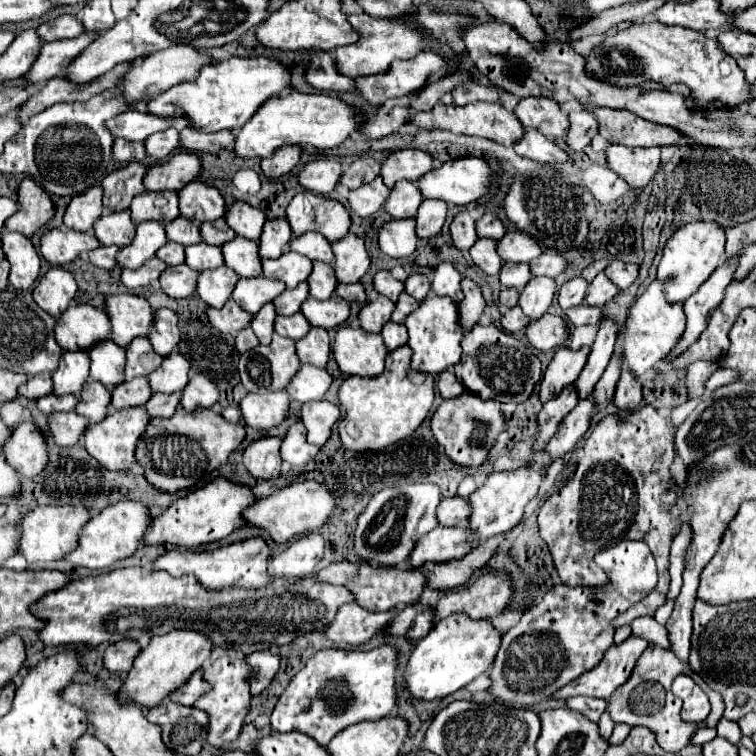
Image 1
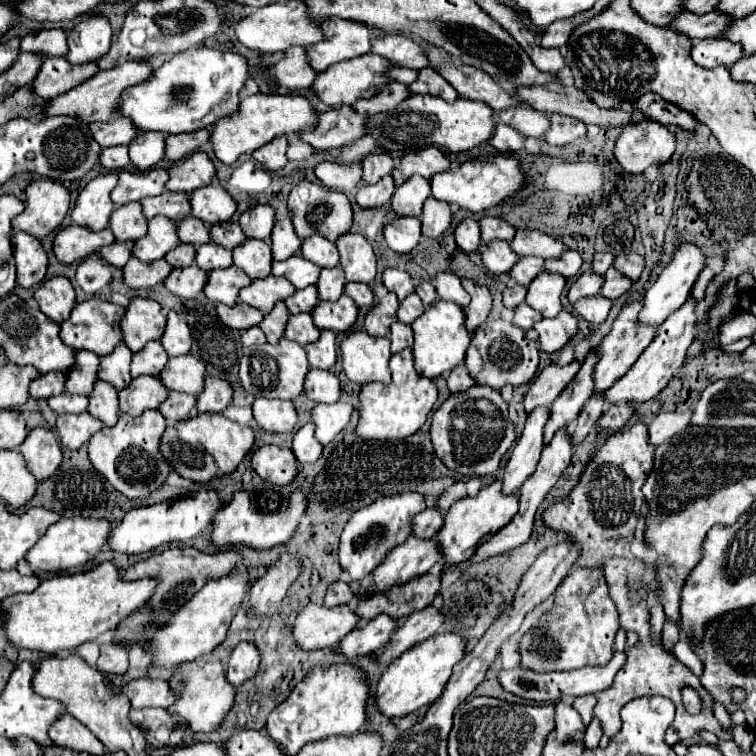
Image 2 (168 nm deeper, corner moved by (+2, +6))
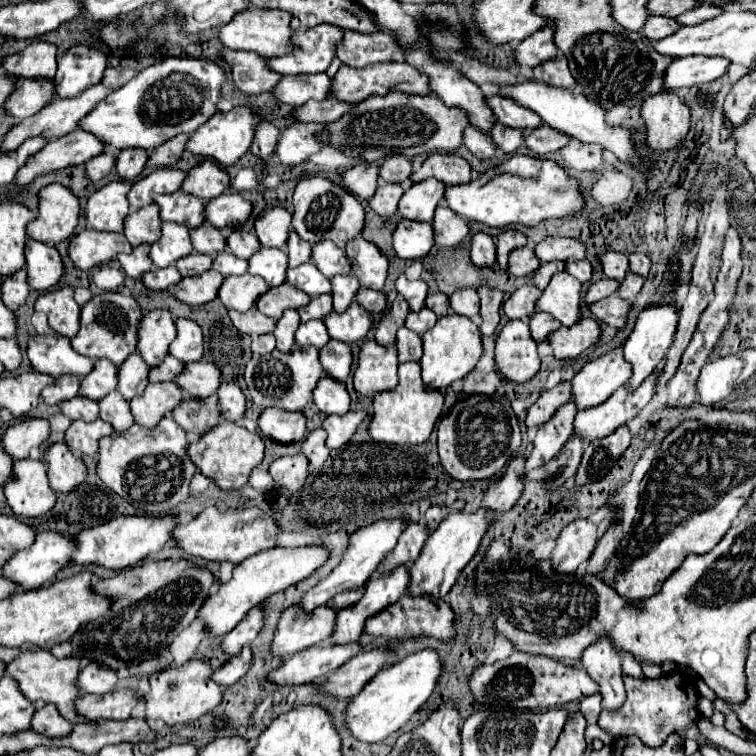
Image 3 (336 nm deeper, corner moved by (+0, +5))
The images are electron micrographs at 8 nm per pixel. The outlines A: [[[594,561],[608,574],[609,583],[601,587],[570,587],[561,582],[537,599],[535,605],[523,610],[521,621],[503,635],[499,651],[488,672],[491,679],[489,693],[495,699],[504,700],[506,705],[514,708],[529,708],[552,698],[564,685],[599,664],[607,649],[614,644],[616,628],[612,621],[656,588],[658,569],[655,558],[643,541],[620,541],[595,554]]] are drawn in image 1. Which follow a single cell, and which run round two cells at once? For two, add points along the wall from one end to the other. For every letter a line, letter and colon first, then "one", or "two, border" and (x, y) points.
A: one

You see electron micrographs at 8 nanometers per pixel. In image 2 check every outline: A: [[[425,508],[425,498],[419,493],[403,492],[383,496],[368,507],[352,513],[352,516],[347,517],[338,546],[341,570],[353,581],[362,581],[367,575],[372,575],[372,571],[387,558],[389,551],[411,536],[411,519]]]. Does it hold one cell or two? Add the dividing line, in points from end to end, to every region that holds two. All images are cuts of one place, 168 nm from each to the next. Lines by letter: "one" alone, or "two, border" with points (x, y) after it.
A: one

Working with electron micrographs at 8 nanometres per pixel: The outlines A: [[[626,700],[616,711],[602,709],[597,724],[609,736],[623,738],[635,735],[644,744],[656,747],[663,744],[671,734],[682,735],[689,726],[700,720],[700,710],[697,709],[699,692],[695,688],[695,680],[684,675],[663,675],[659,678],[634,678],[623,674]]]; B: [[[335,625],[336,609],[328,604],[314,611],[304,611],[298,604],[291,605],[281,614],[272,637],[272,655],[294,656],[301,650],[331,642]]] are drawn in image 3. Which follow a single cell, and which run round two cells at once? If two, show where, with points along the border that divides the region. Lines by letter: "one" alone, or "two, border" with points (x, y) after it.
A: one
B: one

